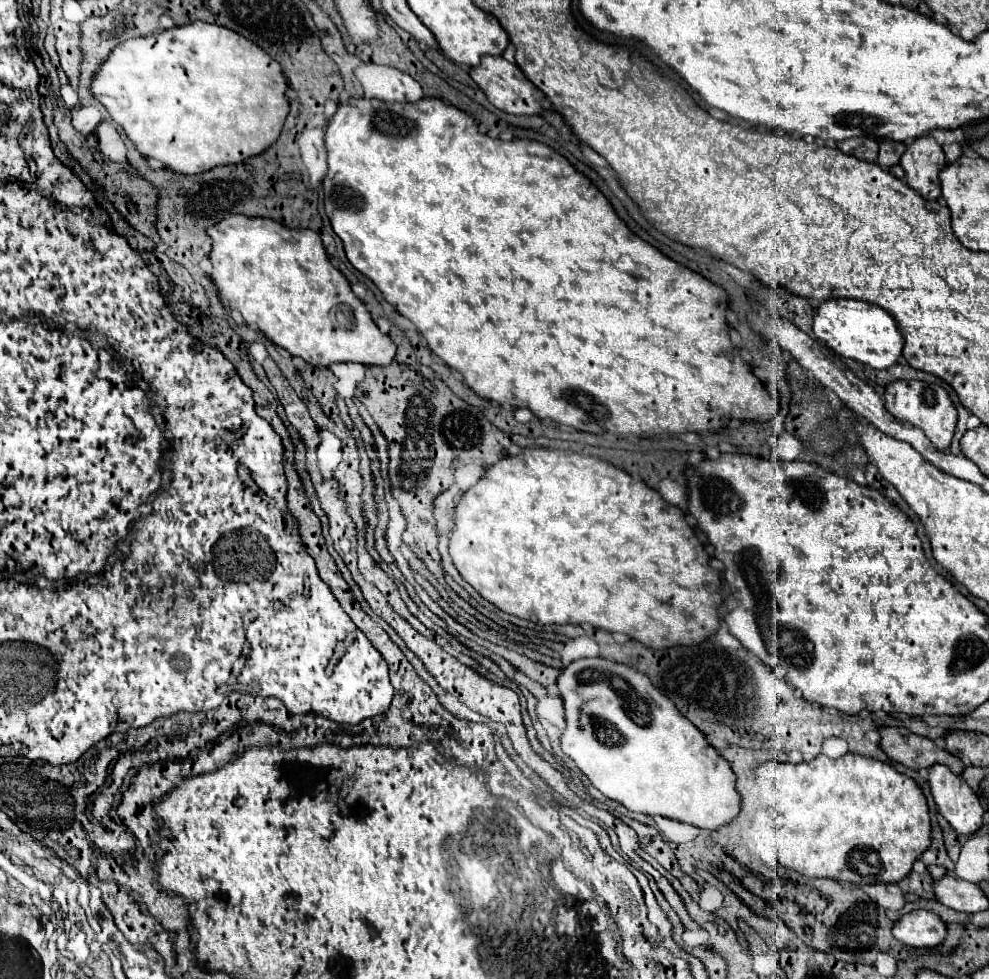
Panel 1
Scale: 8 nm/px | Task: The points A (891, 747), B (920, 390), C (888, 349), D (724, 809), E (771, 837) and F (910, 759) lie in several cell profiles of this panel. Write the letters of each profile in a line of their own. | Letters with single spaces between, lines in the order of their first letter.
A F
B
C
D
E

